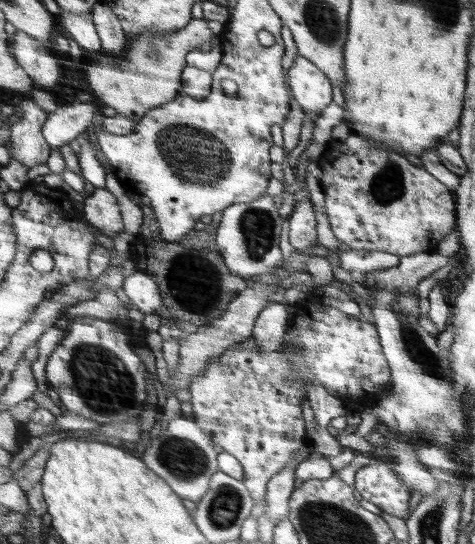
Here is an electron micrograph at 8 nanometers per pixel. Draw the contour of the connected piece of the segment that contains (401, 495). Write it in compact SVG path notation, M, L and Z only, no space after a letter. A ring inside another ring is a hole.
M390 460L369 463L360 468L355 474L354 486L364 500L385 513L403 519L411 514L411 491L398 477Z

